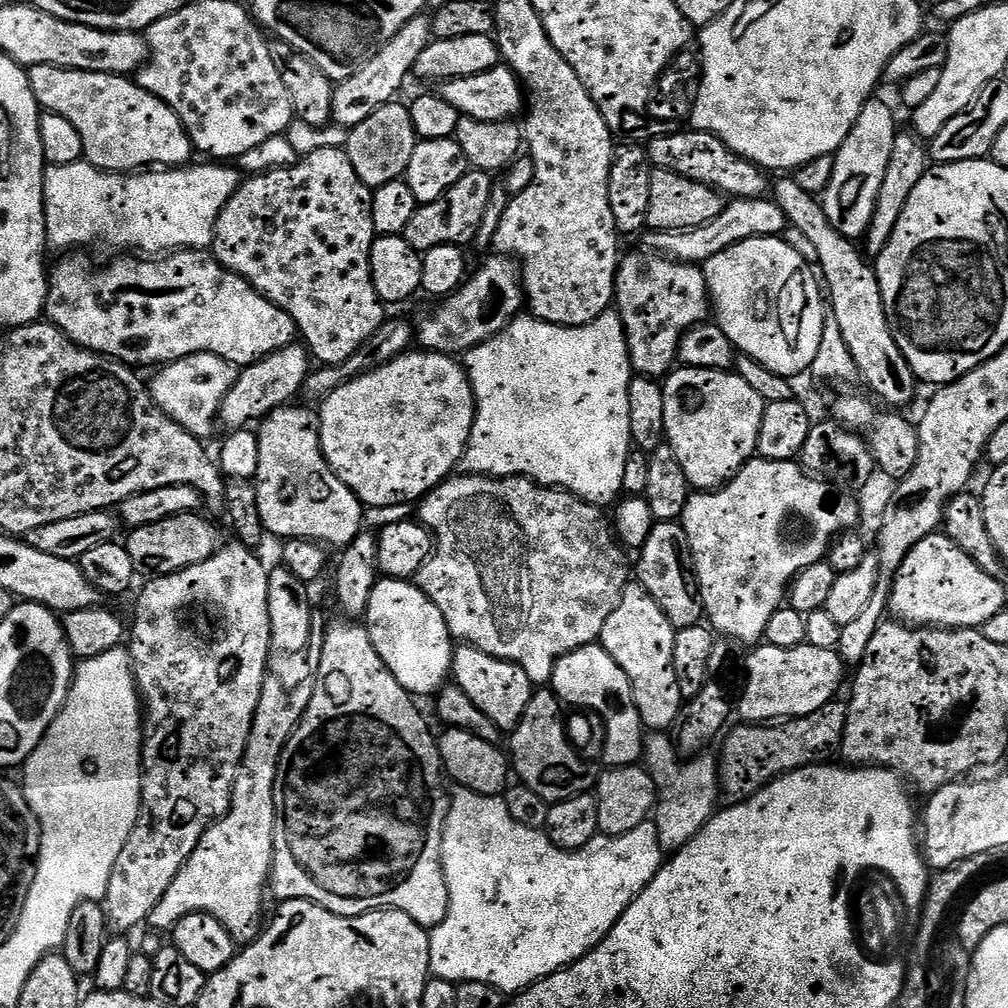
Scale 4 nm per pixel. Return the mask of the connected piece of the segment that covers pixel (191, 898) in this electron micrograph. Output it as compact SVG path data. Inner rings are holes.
M275 674L264 677L250 738L232 787L232 805L221 820L208 827L194 854L190 854L174 882L170 882L170 890L162 894L162 902L150 910L146 921L149 929L168 934L186 914L205 912L226 926L237 945L247 946L260 935L260 915L264 912L264 892L266 896L276 841L274 782L286 742L300 725L311 697L311 683L287 688Z

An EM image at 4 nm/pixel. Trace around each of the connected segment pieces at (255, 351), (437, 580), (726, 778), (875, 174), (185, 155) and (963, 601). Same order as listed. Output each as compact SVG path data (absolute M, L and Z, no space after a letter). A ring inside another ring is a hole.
M177 250L171 254L164 254L155 260L152 258L141 258L136 254L120 254L117 260L109 262L105 268L100 268L95 272L92 264L84 254L64 254L56 264L56 269L51 269L48 277L48 302L46 305L46 316L55 328L63 330L68 337L75 342L79 348L88 348L91 352L96 352L100 356L107 356L109 360L118 360L122 364L137 366L136 364L156 364L163 366L170 364L174 360L181 360L187 356L193 356L199 352L209 352L215 356L220 356L237 366L247 366L255 364L263 356L268 356L275 352L277 348L286 348L293 343L298 336L298 324L293 316L277 308L271 300L267 300L258 290L250 286L238 274L234 274L229 268L222 267L216 261L216 257L208 250Z
M456 474L451 478L444 481L444 483L433 488L427 496L423 497L419 501L418 507L420 507L420 516L418 515L419 523L423 524L434 537L434 549L432 557L422 566L422 570L415 576L414 582L422 591L426 594L426 598L430 598L434 602L434 606L438 606L438 610L442 610L442 618L446 618L446 626L448 631L452 633L453 637L457 641L463 642L465 645L482 650L486 654L490 654L494 658L499 660L509 660L514 662L518 666L522 666L522 670L526 670L526 674L531 678L533 685L544 686L551 681L554 674L554 666L564 657L566 654L570 654L574 650L584 648L588 644L595 644L600 639L602 634L602 626L606 626L606 618L610 618L610 614L614 614L614 610L618 606L618 602L622 602L624 597L624 591L626 586L630 582L630 556L627 551L622 547L615 531L614 524L611 519L608 520L604 517L605 509L603 507L587 504L581 496L576 496L573 492L565 492L562 488L550 488L543 484L538 484L534 480L529 480L526 476L506 476L503 478L497 478L494 476L473 476L471 474Z
M833 702L822 706L814 714L789 718L783 722L737 723L737 728L733 727L723 737L724 745L723 740L719 745L718 771L723 799L726 798L728 802L749 800L758 794L758 790L762 790L772 780L785 776L787 772L825 763L831 757L828 755L839 749L847 721L847 703Z
M879 98L870 99L862 106L846 142L842 142L834 154L834 178L830 178L822 203L830 225L848 240L856 242L867 237L868 227L874 218L878 190L882 190L882 178L886 178L886 166L890 166L897 131L896 116L891 106Z
M34 66L27 69L30 90L44 112L62 114L66 122L71 122L74 130L82 134L84 160L103 172L133 173L147 169L149 166L179 168L193 159L192 139L186 134L178 114L166 106L154 94L142 90L135 79L128 76L115 76L105 72L83 72L73 68L58 66Z
M933 534L922 538L906 556L892 581L890 612L897 621L925 628L983 629L994 614L1006 606L1005 585L1000 584L970 554L966 554L951 538Z

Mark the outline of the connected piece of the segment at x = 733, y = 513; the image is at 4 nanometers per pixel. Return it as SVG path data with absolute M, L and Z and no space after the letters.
M753 458L742 466L742 470L733 480L729 480L723 488L717 488L710 492L697 491L689 495L686 502L686 510L682 517L682 523L686 530L686 538L690 542L690 550L694 558L696 567L696 577L700 587L700 597L704 603L704 615L710 621L711 627L715 629L721 637L729 641L741 640L747 646L756 646L764 640L766 626L770 626L770 618L774 618L776 611L785 607L788 593L800 571L806 566L814 566L819 560L825 559L829 555L834 541L840 533L857 527L860 520L860 504L852 496L843 496L843 491L837 490L829 481L819 479L809 474L796 460L765 460L763 458Z

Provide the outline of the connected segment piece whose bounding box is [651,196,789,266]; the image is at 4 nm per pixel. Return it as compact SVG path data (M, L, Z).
M739 198L725 203L722 214L710 222L697 228L689 228L687 232L657 232L653 231L651 247L655 251L672 257L673 260L683 260L685 264L703 266L714 254L722 254L730 246L738 242L746 242L750 238L766 238L767 236L785 235L784 228L789 227L786 214L776 205L772 198Z

